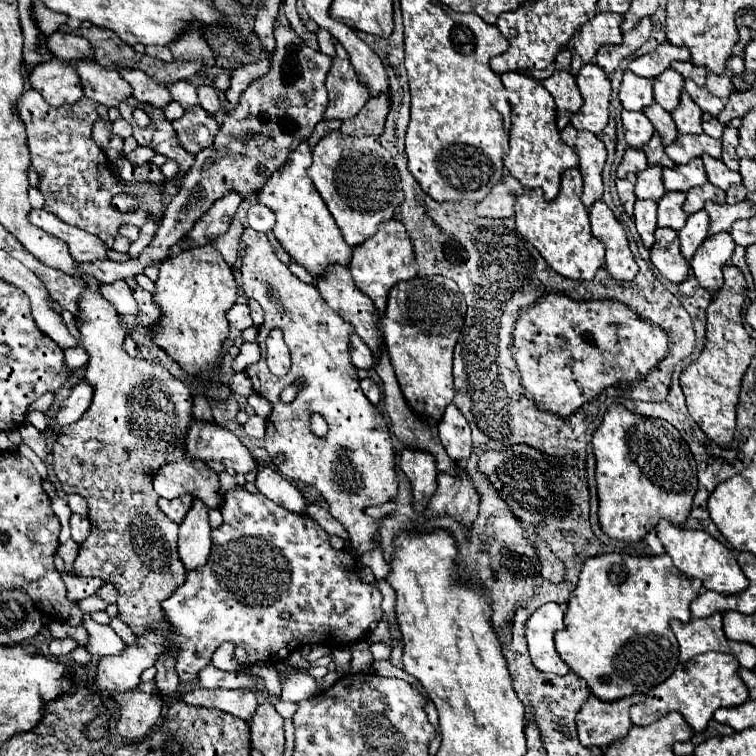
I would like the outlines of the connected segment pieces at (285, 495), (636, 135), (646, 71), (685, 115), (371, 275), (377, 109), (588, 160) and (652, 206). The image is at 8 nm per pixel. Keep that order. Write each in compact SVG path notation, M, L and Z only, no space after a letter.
M259 465L255 473L255 487L259 493L263 493L267 499L275 501L277 505L295 511L295 513L305 513L305 499L299 493L295 485L291 485L283 475L279 475L273 467L269 465Z
M623 111L623 127L625 127L625 141L629 147L641 149L653 135L653 125L643 111Z
M659 45L655 51L637 57L629 63L629 69L635 75L655 79L659 73L671 67L671 61L689 61L691 53L685 47L675 47L675 45Z
M687 91L681 93L681 103L679 107L671 113L677 131L683 135L699 135L701 129L701 115L703 111L699 111L699 107L695 107L695 101L689 97Z
M389 219L385 223L379 225L377 233L371 235L365 243L357 245L353 249L353 257L349 263L349 271L353 275L355 285L373 299L377 311L385 311L387 307L387 293L393 285L397 285L399 281L407 281L413 279L417 275L417 263L413 257L413 247L411 247L411 239L407 235L407 229L403 227L403 223L399 223L399 219Z
M375 95L359 111L359 115L343 121L339 131L343 131L343 135L353 135L353 137L361 137L361 135L379 137L383 133L383 125L389 109L391 109L389 95Z
M567 125L561 131L561 139L571 149L575 149L575 153L579 155L579 171L581 171L583 183L585 183L581 201L585 207L591 207L603 195L601 171L603 171L605 157L607 157L605 145L597 135L593 135L589 131L577 131L571 125Z
M635 201L635 227L641 235L641 241L647 249L655 243L655 229L657 229L657 203L655 201Z

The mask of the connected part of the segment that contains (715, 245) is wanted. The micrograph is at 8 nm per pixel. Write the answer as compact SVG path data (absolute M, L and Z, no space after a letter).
M729 233L711 235L701 243L701 247L697 249L691 261L691 267L699 285L707 289L711 295L715 295L719 287L723 287L721 269L731 259L733 249L735 249L735 241L731 239Z

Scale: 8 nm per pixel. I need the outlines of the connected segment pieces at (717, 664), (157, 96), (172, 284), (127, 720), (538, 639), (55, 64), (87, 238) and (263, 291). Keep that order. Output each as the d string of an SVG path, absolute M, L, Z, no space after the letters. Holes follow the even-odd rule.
M703 653L693 657L691 661L679 665L673 675L663 681L659 687L653 687L647 693L645 703L631 707L633 725L651 725L663 715L677 711L685 717L685 721L693 727L693 731L703 731L711 721L713 713L721 707L741 705L749 699L747 687L739 677L739 661L727 653Z
M123 69L121 77L131 85L133 97L141 103L149 103L153 107L163 109L171 101L171 93L167 91L167 87L155 83L147 73L139 69Z
M213 243L207 247L191 247L175 259L165 259L159 265L159 279L155 283L155 303L163 309L163 319L153 327L153 341L163 347L187 373L201 373L213 369L221 345L229 335L225 313L237 299L237 283L233 269L221 259Z
M155 681L139 683L139 687L127 693L115 693L113 701L119 709L117 731L131 741L143 741L161 719L161 699L157 695Z
M545 603L543 607L535 609L531 613L531 617L525 623L525 635L527 635L527 643L529 643L529 655L533 665L543 671L543 673L555 673L555 675L565 675L571 669L567 667L567 663L563 663L563 659L559 659L559 653L555 651L555 631L563 629L563 609L557 603Z
M57 59L39 63L29 75L29 81L31 87L37 89L43 95L43 99L53 107L75 103L83 97L83 89L75 67L65 65Z
M33 209L27 219L31 221L31 225L61 239L69 247L69 253L75 261L97 261L97 259L107 257L109 247L99 237L95 237L75 225L67 225L47 211Z
M243 229L241 241L245 245L241 263L243 291L247 297L257 299L265 311L265 321L257 335L263 355L245 369L255 393L273 403L273 413L267 419L265 449L285 477L309 483L321 491L329 503L331 515L347 529L353 549L365 553L373 549L373 539L379 537L379 521L363 515L363 509L391 501L397 495L397 475L395 451L385 417L363 395L357 369L349 359L349 337L353 327L323 301L315 285L303 283L277 259L265 233ZM273 329L283 331L283 339L291 351L291 369L285 377L271 375L265 363L265 337ZM299 379L305 381L305 385L299 389L297 397L289 405L277 403L281 391L295 385ZM311 413L323 415L329 423L329 433L323 439L309 431ZM339 447L351 449L351 455L339 459ZM279 453L287 457L283 463L277 461Z

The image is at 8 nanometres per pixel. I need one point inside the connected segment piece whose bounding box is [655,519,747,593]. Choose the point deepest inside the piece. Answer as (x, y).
(695, 553)

